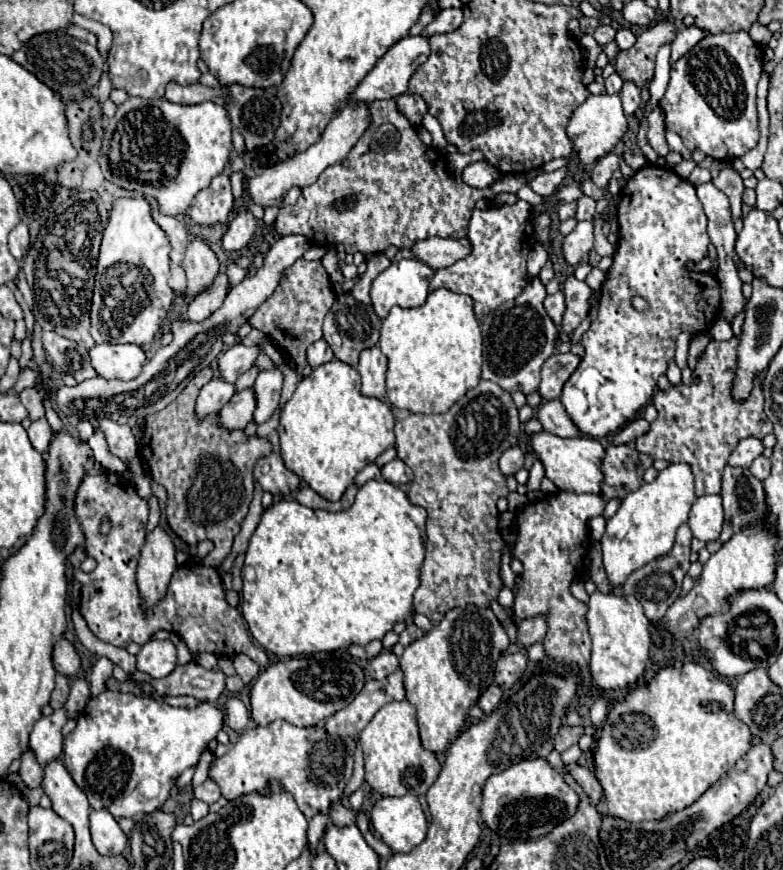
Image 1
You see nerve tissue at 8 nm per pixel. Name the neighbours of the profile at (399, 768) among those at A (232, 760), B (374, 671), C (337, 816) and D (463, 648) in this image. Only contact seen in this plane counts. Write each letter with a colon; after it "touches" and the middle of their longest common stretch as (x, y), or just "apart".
A: touches (375, 713)
B: apart
C: apart
D: touches (418, 728)

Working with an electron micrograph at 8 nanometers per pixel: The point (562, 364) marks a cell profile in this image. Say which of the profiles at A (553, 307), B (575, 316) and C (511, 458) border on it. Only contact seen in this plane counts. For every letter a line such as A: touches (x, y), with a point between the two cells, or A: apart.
A: apart
B: apart
C: apart

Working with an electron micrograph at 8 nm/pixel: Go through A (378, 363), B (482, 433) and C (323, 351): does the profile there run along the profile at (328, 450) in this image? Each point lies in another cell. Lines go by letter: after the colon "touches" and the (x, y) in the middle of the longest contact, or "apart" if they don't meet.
A: touches (360, 388)
B: touches (394, 431)
C: touches (324, 363)

